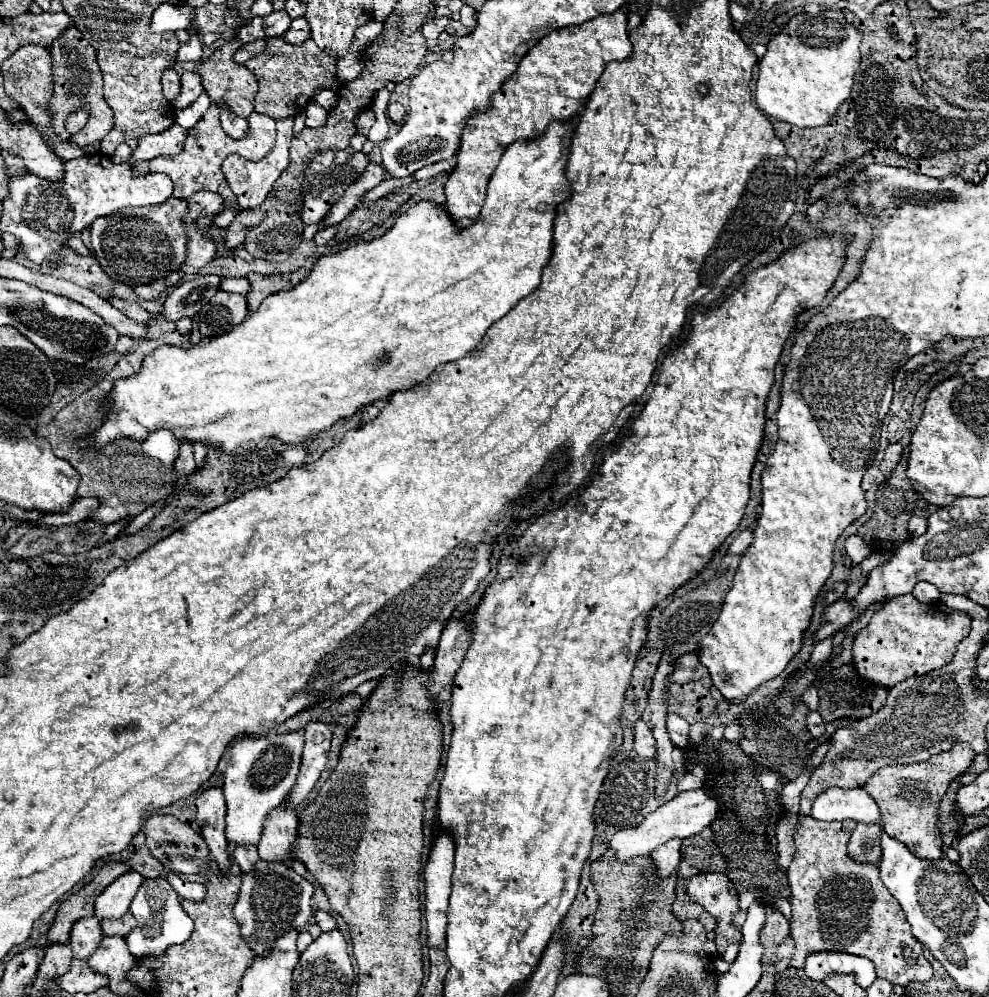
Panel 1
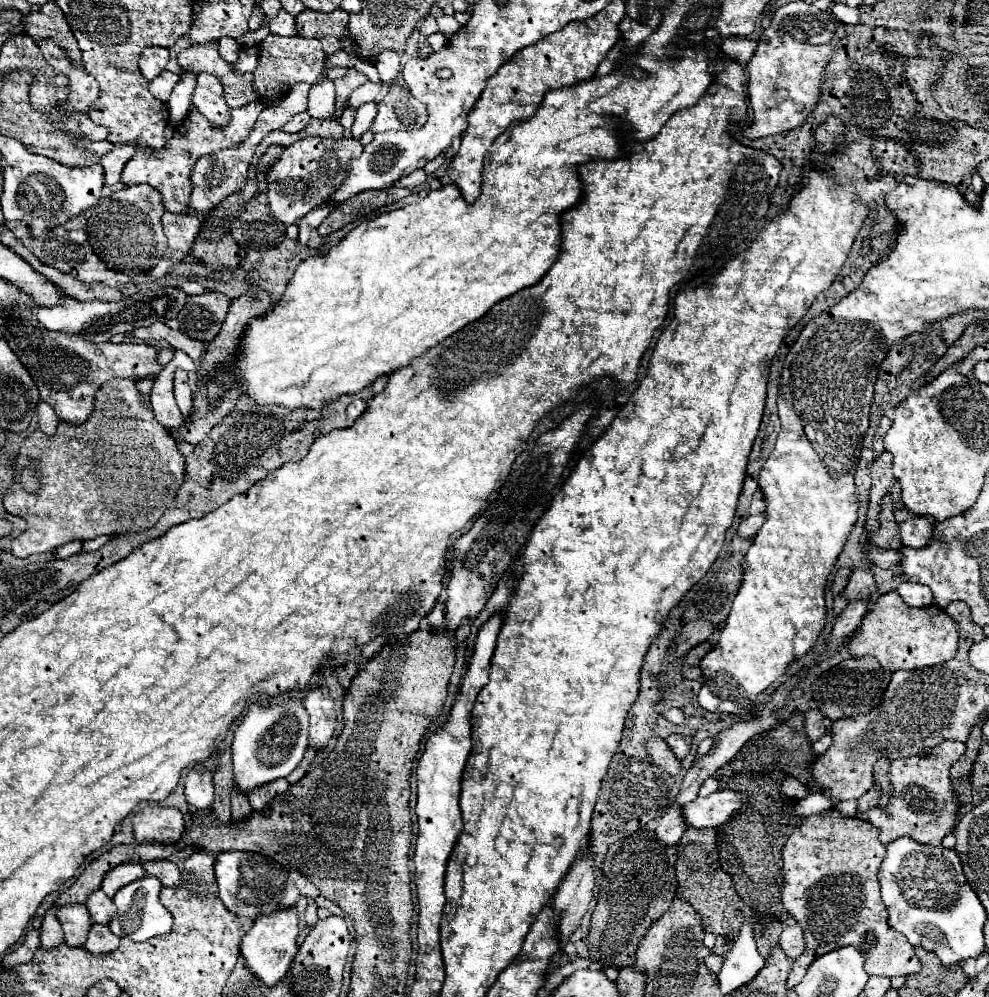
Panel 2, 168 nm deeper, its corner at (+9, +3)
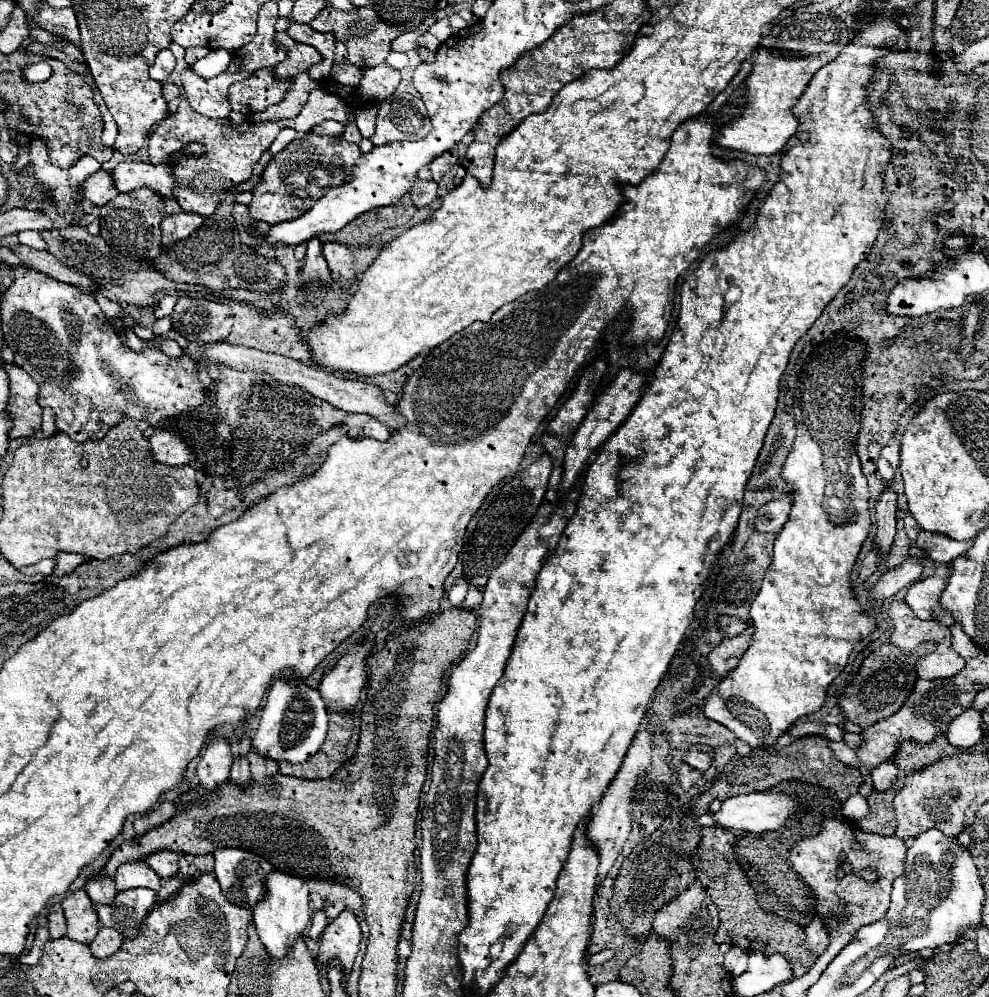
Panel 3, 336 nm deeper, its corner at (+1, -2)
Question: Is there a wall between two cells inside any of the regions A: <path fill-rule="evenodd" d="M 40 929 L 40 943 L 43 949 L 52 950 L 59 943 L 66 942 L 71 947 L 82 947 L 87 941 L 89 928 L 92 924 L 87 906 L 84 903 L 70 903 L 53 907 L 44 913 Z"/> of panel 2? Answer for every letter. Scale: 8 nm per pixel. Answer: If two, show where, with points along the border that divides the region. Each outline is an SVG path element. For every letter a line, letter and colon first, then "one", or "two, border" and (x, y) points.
A: two, border (55, 907), (55, 914), (62, 928), (64, 941)

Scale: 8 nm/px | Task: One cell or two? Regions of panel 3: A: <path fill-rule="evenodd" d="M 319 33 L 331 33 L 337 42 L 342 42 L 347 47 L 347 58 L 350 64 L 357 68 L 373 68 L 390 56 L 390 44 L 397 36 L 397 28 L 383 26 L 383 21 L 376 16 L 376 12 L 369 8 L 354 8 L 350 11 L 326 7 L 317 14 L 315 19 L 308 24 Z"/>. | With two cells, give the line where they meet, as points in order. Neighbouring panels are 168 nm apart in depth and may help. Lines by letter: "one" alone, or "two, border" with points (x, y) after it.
A: one

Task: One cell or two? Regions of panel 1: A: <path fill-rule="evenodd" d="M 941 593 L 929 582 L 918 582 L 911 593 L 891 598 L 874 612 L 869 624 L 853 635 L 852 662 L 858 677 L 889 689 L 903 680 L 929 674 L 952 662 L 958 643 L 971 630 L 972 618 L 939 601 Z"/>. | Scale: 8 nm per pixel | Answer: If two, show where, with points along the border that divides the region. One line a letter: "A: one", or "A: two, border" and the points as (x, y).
A: two, border (910, 593), (919, 601), (938, 601)

